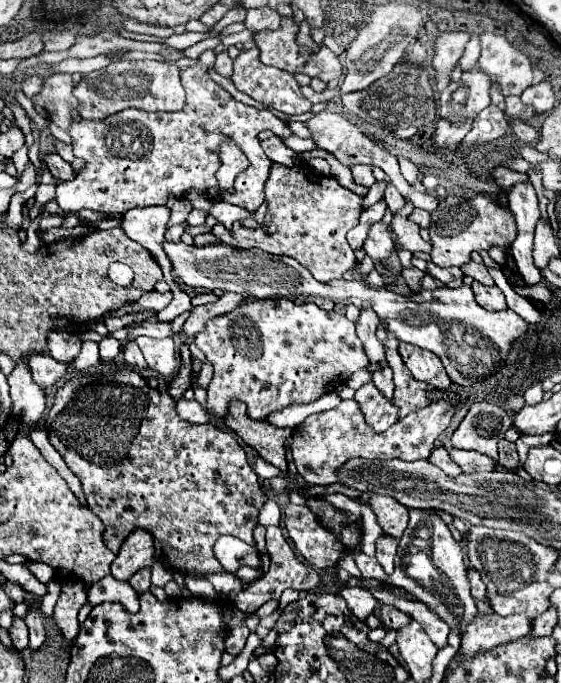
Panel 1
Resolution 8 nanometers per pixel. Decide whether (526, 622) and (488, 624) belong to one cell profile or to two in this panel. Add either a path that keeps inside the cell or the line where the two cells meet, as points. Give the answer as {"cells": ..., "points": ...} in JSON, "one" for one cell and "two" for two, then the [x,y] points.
{"cells":"one","points":[[500,620]]}

